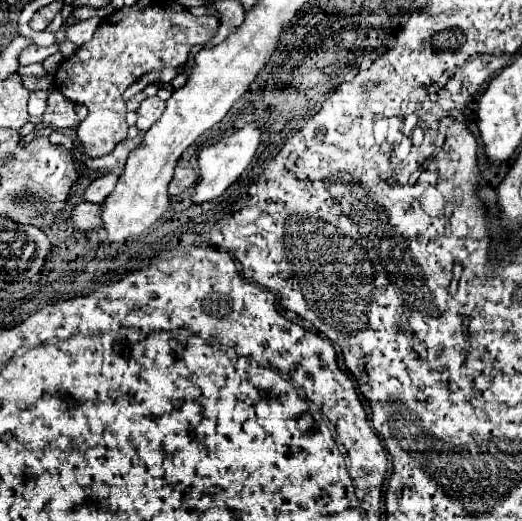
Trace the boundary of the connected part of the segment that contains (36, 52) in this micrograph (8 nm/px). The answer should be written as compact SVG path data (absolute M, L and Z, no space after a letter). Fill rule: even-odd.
M29 44L23 52L21 52L21 56L19 56L19 62L23 64L23 66L27 66L27 64L33 64L33 62L43 62L49 54L53 54L57 48L53 46L53 48L39 48L39 46L35 46L35 44Z

